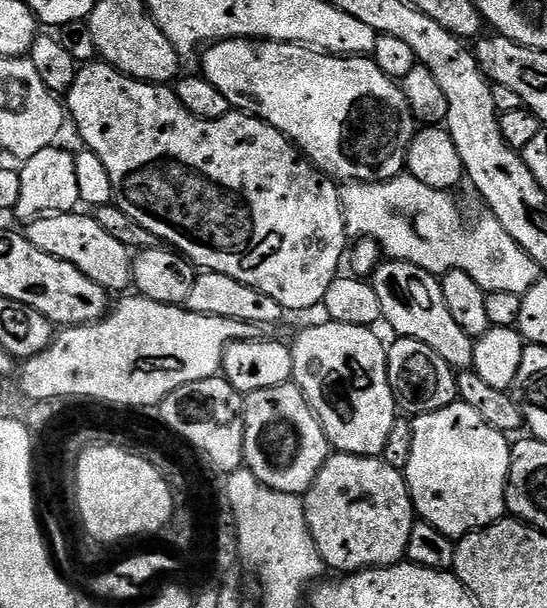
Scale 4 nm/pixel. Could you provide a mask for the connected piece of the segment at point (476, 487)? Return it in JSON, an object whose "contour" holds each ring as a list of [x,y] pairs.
{"contour":[[[457,401],[448,408],[440,408],[436,412],[417,415],[412,422],[412,457],[408,459],[404,471],[406,486],[410,490],[410,499],[414,501],[415,515],[421,521],[432,524],[432,528],[440,528],[440,532],[444,532],[444,536],[455,540],[464,537],[466,534],[471,534],[473,530],[482,530],[486,526],[491,526],[494,522],[501,522],[508,514],[506,509],[506,481],[510,471],[511,445],[511,439],[507,435],[501,434],[496,428],[492,428],[492,424],[487,424],[474,409],[468,408],[468,404],[463,402]]]}

